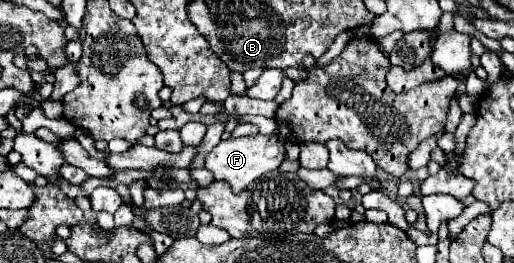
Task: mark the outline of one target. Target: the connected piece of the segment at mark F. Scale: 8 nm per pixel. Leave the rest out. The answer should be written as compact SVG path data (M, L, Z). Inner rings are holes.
M275 134L263 136L247 136L247 138L229 138L225 142L219 142L205 158L205 168L213 172L215 180L223 180L231 186L235 194L245 190L251 182L261 178L263 174L279 168L279 164L285 160L285 148L283 142L275 138Z

